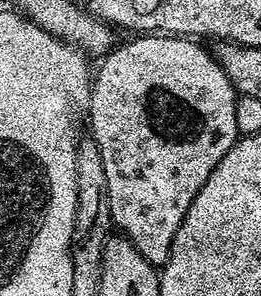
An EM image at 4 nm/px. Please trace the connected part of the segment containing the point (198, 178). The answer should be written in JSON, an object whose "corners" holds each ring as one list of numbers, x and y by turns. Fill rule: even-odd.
{"corners":[[135,35,130,39,132,41,127,41,124,45,116,44,111,52,100,60,103,62,100,63,99,69,97,65,94,70,89,102,89,108,91,108,89,137,94,141,97,151,101,155,101,163,105,163,107,211,111,214,111,225,119,228,116,230,126,237,133,247,137,247,137,251,141,251,141,255,145,255,148,263,162,267,171,254,173,239,177,235,177,227,181,227,181,219,185,219,193,199,197,199,197,191,201,191,201,187,205,187,209,175,213,175,213,167,217,167,217,163,221,163,221,159,225,159,229,147,233,147,241,136,237,127,238,96,229,75,225,75,225,71,216,61,214,52,206,53,199,46,202,44,198,40,178,35]]}

